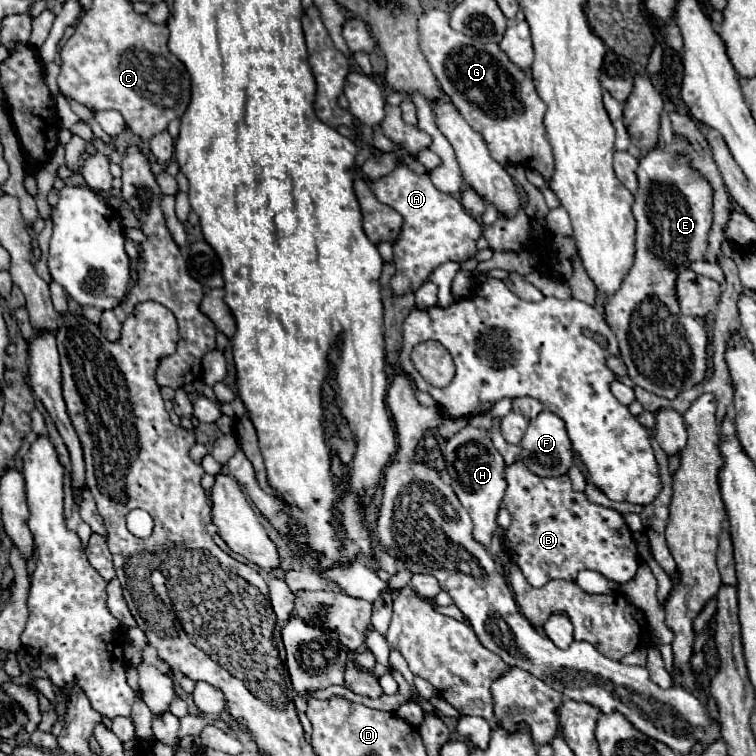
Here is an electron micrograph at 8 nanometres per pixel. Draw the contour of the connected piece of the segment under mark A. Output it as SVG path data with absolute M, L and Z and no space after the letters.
M397 166L385 178L371 182L377 200L393 206L403 216L403 230L393 244L397 274L391 288L397 296L417 290L427 276L445 262L465 262L475 256L477 240L481 238L481 224L465 212L465 208L451 196L439 192L427 174L413 174L407 166Z

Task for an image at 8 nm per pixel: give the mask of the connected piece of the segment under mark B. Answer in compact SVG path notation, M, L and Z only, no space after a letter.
M515 462L505 468L505 480L507 480L507 490L505 490L505 508L511 512L511 528L507 530L507 552L517 560L521 566L525 578L533 586L543 586L549 580L561 578L561 580L575 580L581 570L595 570L603 574L605 578L625 584L633 574L637 572L639 566L639 552L633 540L633 532L625 524L623 516L611 508L597 506L587 500L583 492L575 492L571 488L569 476L557 476L557 478L541 478L533 472L529 472L523 462Z

